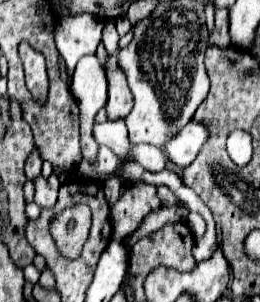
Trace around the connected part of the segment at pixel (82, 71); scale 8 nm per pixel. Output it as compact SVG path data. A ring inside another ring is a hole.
M94 54L84 56L72 74L70 90L80 106L80 146L82 158L88 164L96 164L98 144L94 138L94 116L106 104L106 74Z

